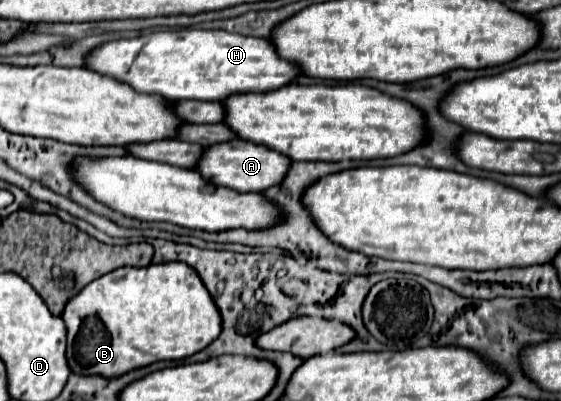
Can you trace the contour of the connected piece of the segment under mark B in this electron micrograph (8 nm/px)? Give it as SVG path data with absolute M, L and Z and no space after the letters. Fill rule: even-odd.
M162 263L148 267L120 267L102 275L86 287L86 311L76 303L68 303L62 321L66 323L66 359L70 371L78 375L102 375L106 379L120 377L132 369L152 365L156 361L186 359L210 345L222 329L220 313L210 293L186 263Z

